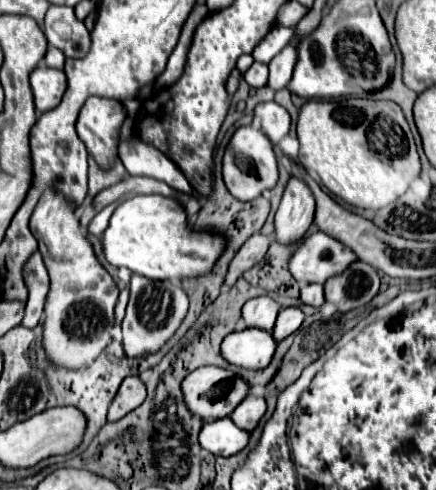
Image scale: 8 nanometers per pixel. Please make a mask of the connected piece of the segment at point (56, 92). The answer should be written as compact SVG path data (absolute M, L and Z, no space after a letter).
M38 65L30 75L30 87L34 93L34 105L40 113L50 111L62 101L62 95L66 91L66 77L60 69L50 69L44 65Z

